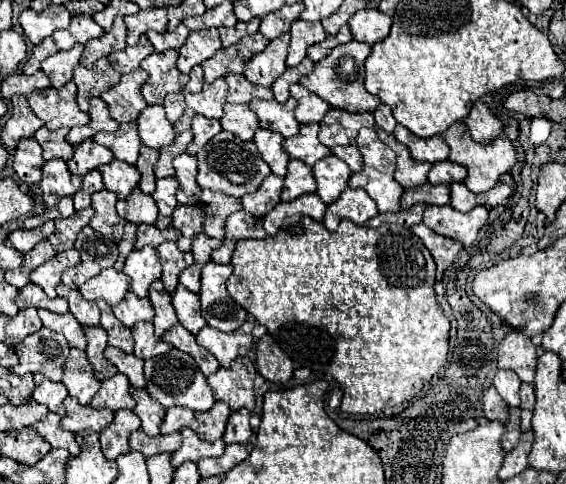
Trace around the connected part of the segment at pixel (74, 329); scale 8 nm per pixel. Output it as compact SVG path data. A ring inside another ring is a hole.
M39 309L39 317L43 321L43 327L47 327L47 329L51 329L55 333L63 333L67 343L69 343L69 347L85 349L87 339L83 337L83 327L79 325L79 321L71 313L59 315L59 313Z

